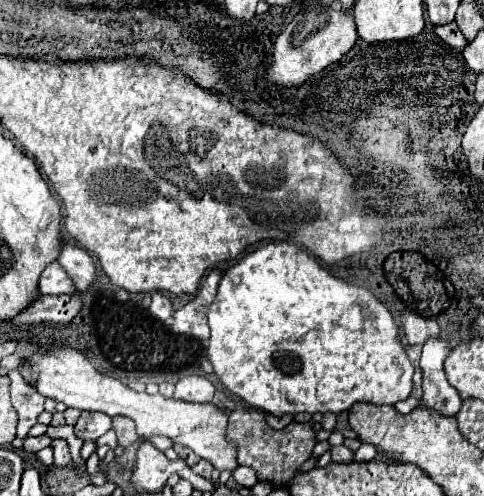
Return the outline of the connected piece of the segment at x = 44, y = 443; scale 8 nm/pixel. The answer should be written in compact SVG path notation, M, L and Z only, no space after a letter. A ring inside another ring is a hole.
M41 435L41 437L29 437L29 439L25 439L25 445L23 445L23 449L25 451L29 451L29 453L37 453L39 449L43 449L43 447L49 447L51 445L51 437L47 437L47 435Z

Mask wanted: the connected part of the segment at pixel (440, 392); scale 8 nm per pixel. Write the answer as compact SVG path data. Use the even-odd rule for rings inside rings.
M427 339L421 355L421 371L423 371L423 407L437 411L445 417L455 417L461 407L459 393L449 385L443 361L449 353L447 339Z

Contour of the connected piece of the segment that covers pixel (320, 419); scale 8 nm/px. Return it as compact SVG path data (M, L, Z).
M315 413L315 415L313 415L313 421L319 423L325 431L333 431L335 419L337 419L337 415L333 415L333 413Z

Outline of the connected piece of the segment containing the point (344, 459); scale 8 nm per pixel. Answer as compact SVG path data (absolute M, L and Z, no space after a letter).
M339 445L339 447L331 447L331 459L335 463L351 463L353 461L353 451L347 449L345 445Z

